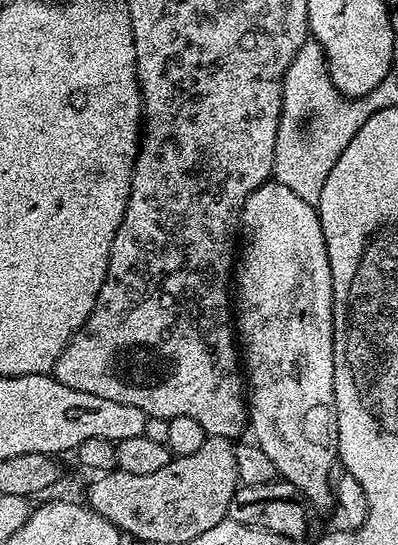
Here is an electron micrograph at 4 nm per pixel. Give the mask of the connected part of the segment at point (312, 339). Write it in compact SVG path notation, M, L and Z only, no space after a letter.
M275 181L263 183L262 186L254 189L254 193L250 193L250 197L246 197L246 205L244 212L240 215L239 234L242 236L242 246L238 251L238 262L234 267L234 327L238 332L238 343L242 348L242 363L246 368L246 387L250 394L247 396L248 417L250 420L250 431L253 431L254 442L256 446L262 449L262 453L266 453L266 457L270 457L270 461L274 461L276 466L276 474L285 484L293 483L310 502L316 507L331 508L334 503L334 487L328 482L330 477L330 467L338 462L338 417L336 416L336 398L334 397L334 341L332 340L332 278L330 277L330 261L326 253L326 241L322 233L322 225L320 224L320 212L313 204L302 201L302 197L298 197L298 193L294 193L294 189L286 189L286 185Z

